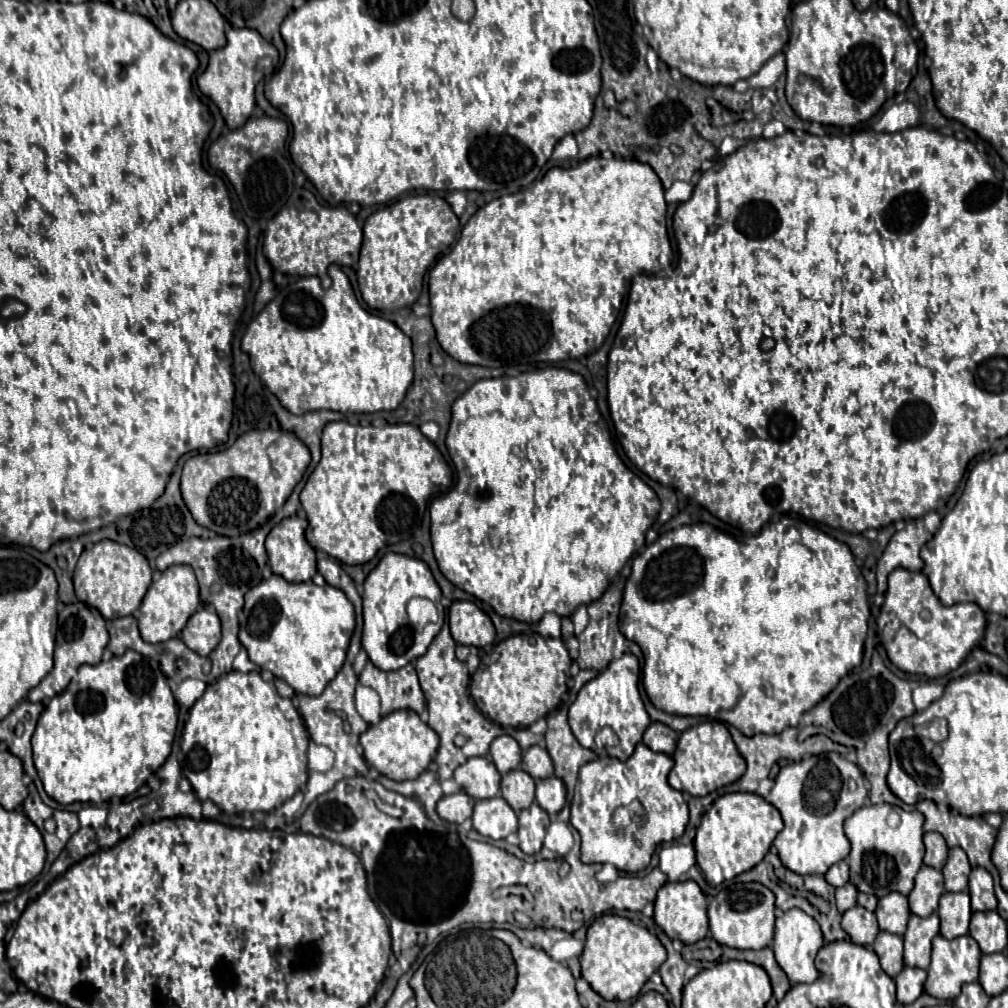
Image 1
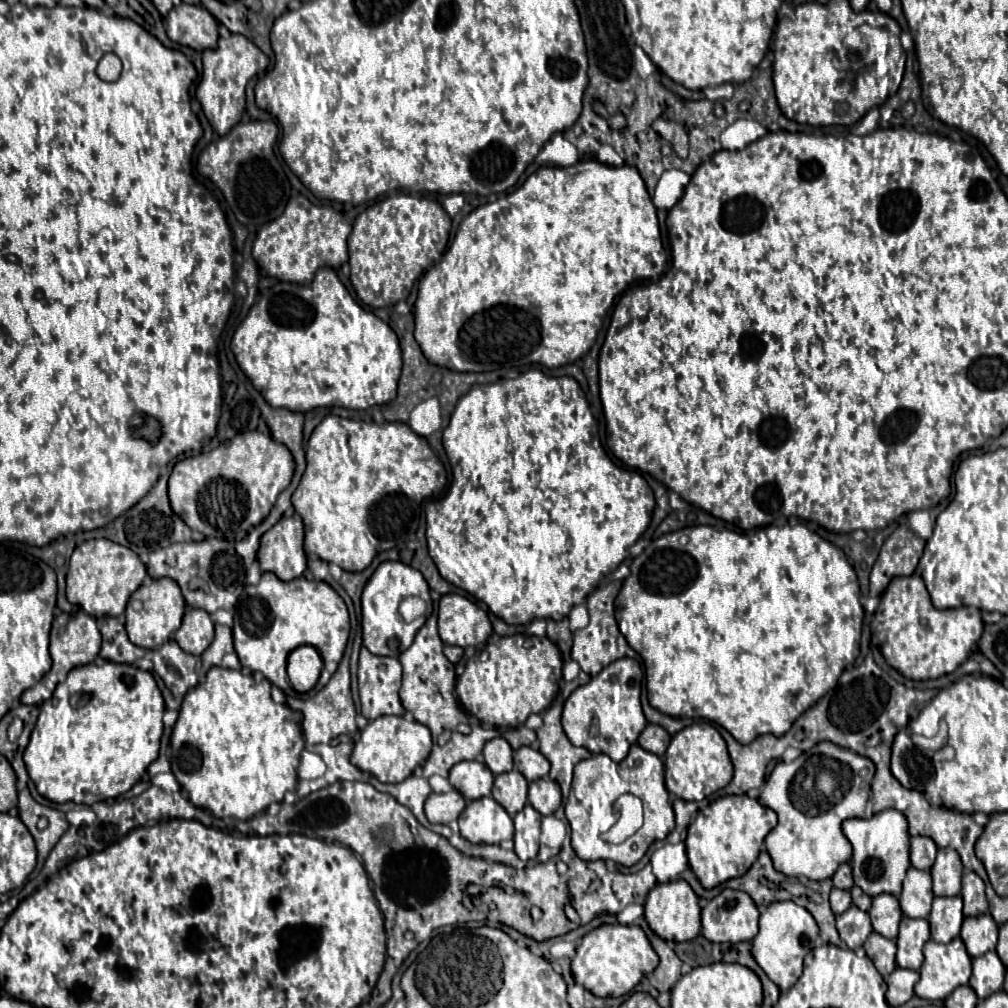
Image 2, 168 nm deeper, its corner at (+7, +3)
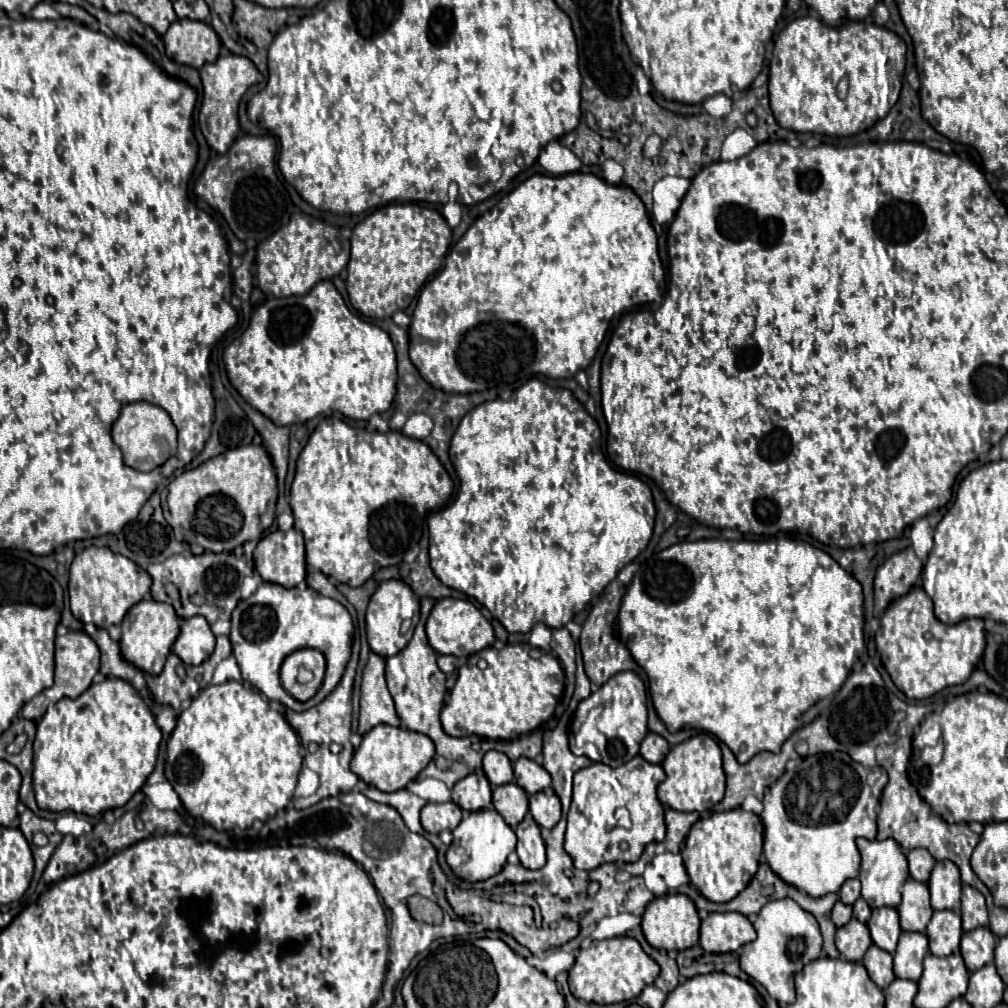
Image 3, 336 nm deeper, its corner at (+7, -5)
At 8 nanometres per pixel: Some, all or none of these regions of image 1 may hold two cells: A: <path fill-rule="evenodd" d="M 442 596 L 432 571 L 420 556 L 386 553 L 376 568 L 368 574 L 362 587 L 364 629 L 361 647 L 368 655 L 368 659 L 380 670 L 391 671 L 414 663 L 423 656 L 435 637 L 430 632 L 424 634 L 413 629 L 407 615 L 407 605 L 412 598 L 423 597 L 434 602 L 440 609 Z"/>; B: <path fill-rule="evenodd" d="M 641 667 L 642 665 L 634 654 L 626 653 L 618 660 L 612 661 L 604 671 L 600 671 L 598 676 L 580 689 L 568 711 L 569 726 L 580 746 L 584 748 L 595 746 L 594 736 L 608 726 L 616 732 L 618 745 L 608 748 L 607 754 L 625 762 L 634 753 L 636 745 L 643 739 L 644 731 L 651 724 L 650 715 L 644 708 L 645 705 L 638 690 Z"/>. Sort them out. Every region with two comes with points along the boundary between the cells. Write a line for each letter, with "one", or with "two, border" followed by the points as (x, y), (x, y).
A: one
B: one

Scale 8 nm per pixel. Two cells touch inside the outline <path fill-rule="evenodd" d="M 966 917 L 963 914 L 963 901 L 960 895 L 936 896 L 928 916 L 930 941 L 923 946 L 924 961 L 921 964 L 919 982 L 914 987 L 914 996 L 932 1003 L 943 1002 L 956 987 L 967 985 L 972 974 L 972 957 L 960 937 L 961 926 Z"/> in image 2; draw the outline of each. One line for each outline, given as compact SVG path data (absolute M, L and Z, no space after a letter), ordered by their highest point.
M960 895L934 897L928 916L930 939L944 944L960 936L964 917L966 915L963 914L963 901Z
M960 936L949 943L937 943L930 939L923 946L924 961L921 964L919 982L914 987L914 996L927 999L932 1003L943 1002L956 987L967 985L972 974L972 957L965 948Z

